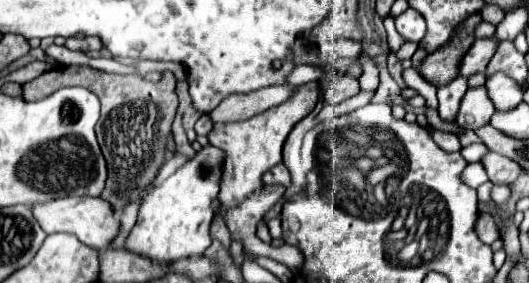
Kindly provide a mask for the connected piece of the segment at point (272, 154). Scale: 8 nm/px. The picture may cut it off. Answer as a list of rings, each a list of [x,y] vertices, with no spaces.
[[[311,81],[311,83],[299,85],[285,103],[275,105],[245,121],[213,123],[213,129],[209,131],[207,139],[213,147],[221,147],[225,151],[223,181],[221,181],[221,191],[219,191],[219,199],[223,203],[221,215],[227,209],[239,205],[239,201],[243,201],[249,193],[253,193],[255,189],[259,189],[263,185],[261,177],[263,177],[265,169],[271,169],[273,165],[277,165],[281,161],[281,149],[283,149],[287,135],[291,133],[291,129],[295,127],[297,121],[301,121],[303,117],[307,117],[313,111],[317,99],[319,99],[319,81]]]

